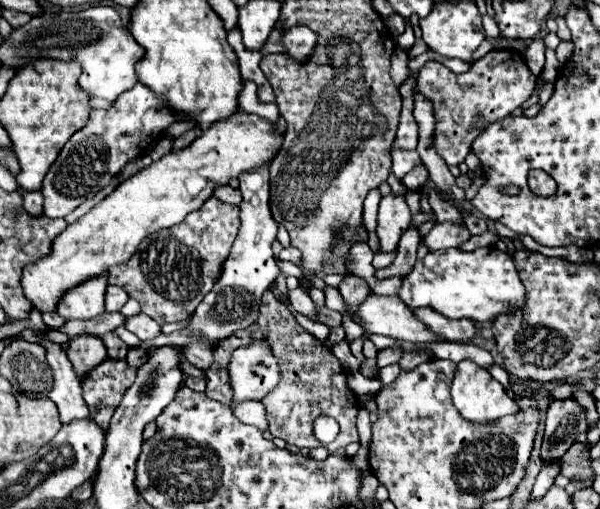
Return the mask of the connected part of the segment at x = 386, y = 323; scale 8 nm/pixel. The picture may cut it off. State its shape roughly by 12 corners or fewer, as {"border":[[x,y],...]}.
{"border":[[368,295],[346,313],[366,333],[412,343],[440,341],[400,297]]}

